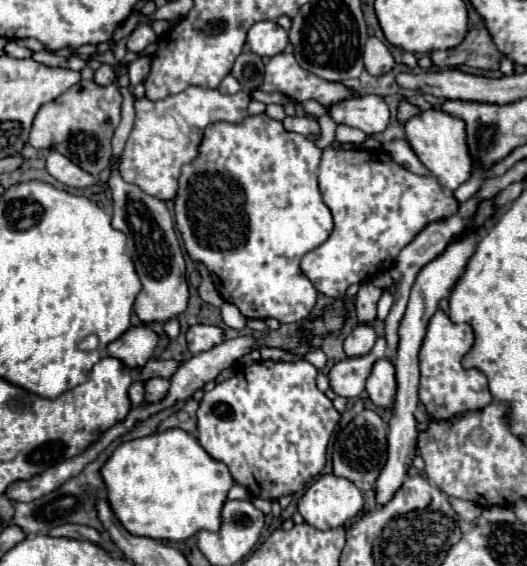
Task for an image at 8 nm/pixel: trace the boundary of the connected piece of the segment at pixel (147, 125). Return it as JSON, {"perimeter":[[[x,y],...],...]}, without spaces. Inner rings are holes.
{"perimeter":[[[188,87],[186,91],[160,101],[150,101],[146,97],[134,99],[134,109],[136,121],[120,155],[120,175],[126,183],[138,185],[152,197],[174,201],[180,167],[196,159],[204,129],[216,121],[242,123],[248,117],[248,93],[222,95],[218,89]]]}

